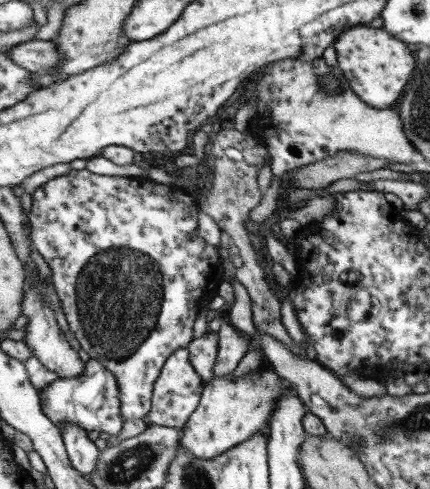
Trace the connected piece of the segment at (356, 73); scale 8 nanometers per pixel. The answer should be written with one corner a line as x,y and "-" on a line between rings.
354,25
342,31
334,43
337,67
344,74
350,89
370,107
391,109
396,105
403,87
414,69
414,58
405,43
388,35
381,28

